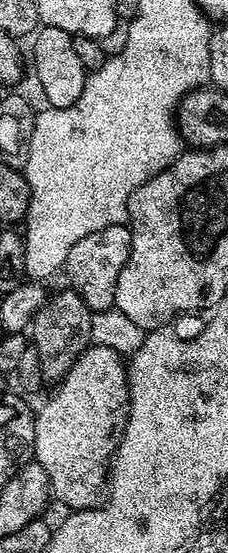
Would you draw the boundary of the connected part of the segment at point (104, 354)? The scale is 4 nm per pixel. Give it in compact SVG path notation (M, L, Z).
M91 345L82 352L75 363L69 364L68 370L61 376L62 384L58 387L58 392L43 405L37 408L34 428L36 429L36 437L34 438L34 459L42 466L44 473L48 473L48 481L50 489L55 500L58 499L64 506L70 507L74 511L89 511L91 507L97 507L103 502L104 492L108 487L108 472L112 466L112 460L118 449L118 440L122 434L122 430L126 427L126 416L128 414L128 367L124 362L123 356L114 352L110 348L98 347Z

